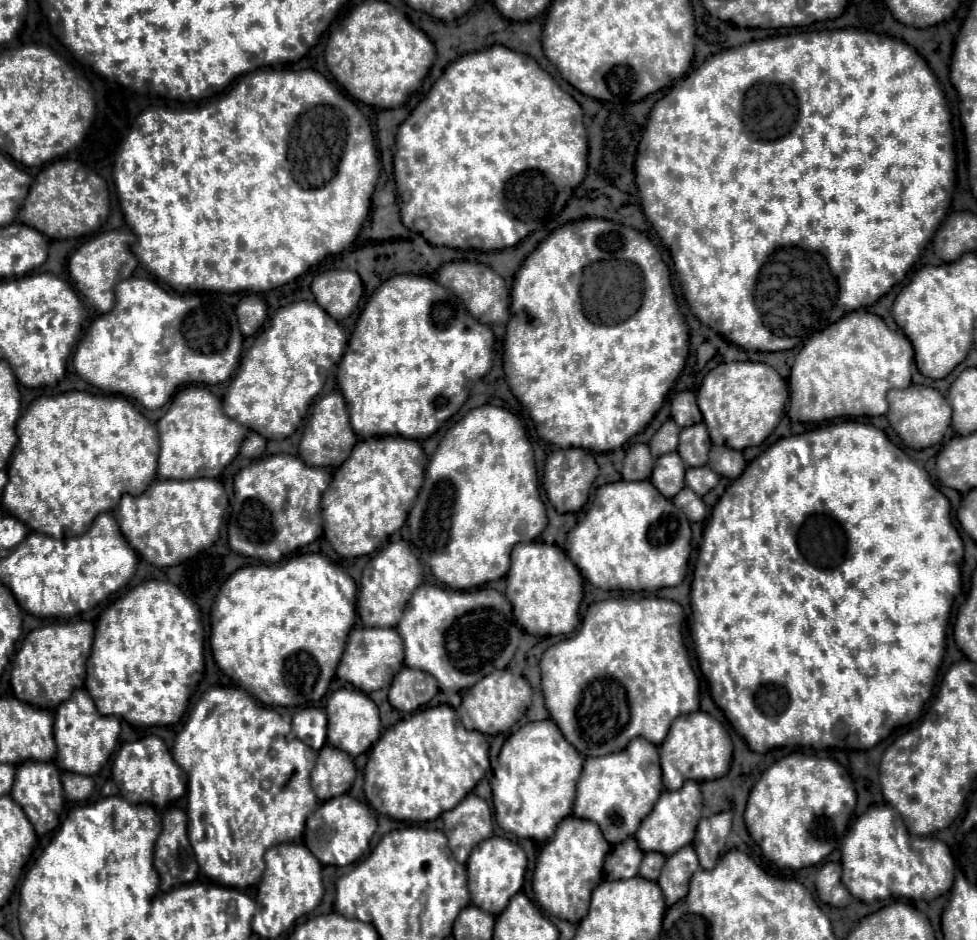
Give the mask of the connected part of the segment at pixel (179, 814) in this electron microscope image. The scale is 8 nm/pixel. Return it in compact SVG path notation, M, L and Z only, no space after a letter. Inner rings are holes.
M171 807L163 815L163 831L159 833L155 843L155 869L161 879L161 885L159 885L161 891L167 891L167 889L173 889L175 885L191 883L197 879L199 865L195 861L195 853L187 839L187 815L183 809Z

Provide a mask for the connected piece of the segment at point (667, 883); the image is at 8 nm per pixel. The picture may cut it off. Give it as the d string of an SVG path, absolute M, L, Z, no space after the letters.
M685 845L677 853L669 855L659 877L659 885L663 889L667 907L677 903L687 895L689 879L699 869L699 859L695 857L695 849L691 845Z

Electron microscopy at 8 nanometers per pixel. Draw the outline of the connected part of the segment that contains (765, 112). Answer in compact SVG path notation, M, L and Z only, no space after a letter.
M855 28L757 39L707 57L703 65L669 88L665 97L653 105L637 147L635 181L645 217L655 227L663 245L675 253L675 273L697 319L747 351L793 349L813 333L833 325L845 313L877 303L919 259L945 217L955 187L951 117L937 77L925 59L899 39Z

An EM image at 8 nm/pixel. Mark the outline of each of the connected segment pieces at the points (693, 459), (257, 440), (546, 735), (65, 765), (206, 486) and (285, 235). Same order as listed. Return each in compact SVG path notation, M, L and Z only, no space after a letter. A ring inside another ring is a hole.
M695 423L691 427L681 429L677 453L683 457L685 465L689 467L705 465L709 449L711 449L711 439L707 435L705 423Z
M249 433L240 447L240 454L251 459L260 458L265 451L266 443L266 439L259 433Z
M533 721L517 729L503 743L497 767L491 777L493 807L497 825L517 837L543 843L555 833L555 825L571 815L575 799L575 781L579 779L583 757L559 733L551 721Z
M85 689L73 691L71 699L63 701L63 705L59 705L55 713L55 725L53 725L53 737L57 743L55 765L61 771L95 775L109 761L113 749L117 747L119 731L121 731L121 725L115 715L107 715L107 717L101 715L95 709L95 703L91 701Z
M155 479L141 495L123 495L117 523L129 545L151 565L179 565L219 539L219 527L227 509L227 493L217 479Z
M271 67L257 69L240 76L237 83L227 93L220 93L217 99L219 97L221 97L219 101L205 101L205 105L200 105L197 109L176 110L166 107L145 109L135 119L129 135L121 143L121 149L115 159L113 179L125 215L125 223L137 237L137 243L131 247L131 251L145 265L147 271L155 273L161 281L165 281L171 289L179 293L199 291L263 293L297 279L301 273L317 265L327 255L337 255L355 241L369 213L371 195L379 179L379 155L375 149L375 139L369 121L359 111L359 107L339 89L335 89L325 75L313 69L299 71L271 69Z

